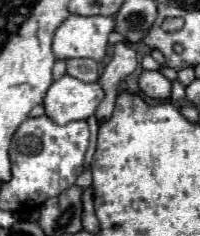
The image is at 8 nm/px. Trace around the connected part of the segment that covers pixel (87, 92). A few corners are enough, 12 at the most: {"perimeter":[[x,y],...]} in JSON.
{"perimeter":[[61,76],[43,98],[59,126],[85,120],[103,100],[101,86]]}

